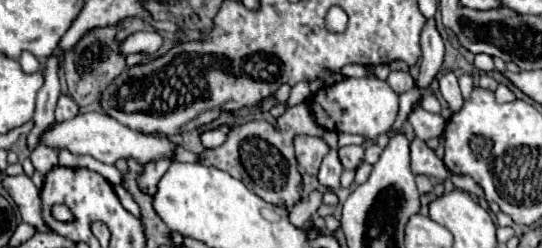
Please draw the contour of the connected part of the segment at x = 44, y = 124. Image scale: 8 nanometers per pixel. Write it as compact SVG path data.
M50 54L44 62L42 74L44 74L44 86L38 92L38 100L36 100L36 112L34 112L34 128L28 134L28 148L34 150L38 146L40 134L44 130L48 130L54 124L54 106L56 100L60 96L60 80L58 80L58 70L60 70L60 62L58 62L58 54Z

